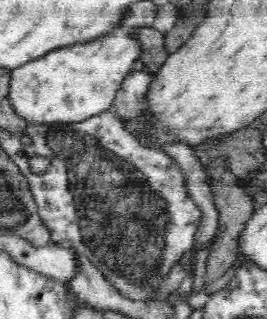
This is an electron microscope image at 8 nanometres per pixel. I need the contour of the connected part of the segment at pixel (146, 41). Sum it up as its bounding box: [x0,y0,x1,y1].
[129,27,170,76]

